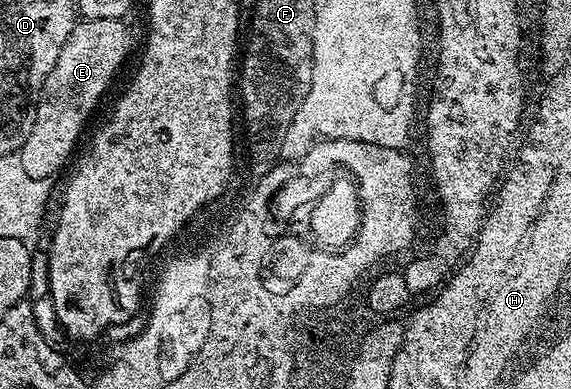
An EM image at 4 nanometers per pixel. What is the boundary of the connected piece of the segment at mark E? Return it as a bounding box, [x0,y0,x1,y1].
[18,18,127,180]

